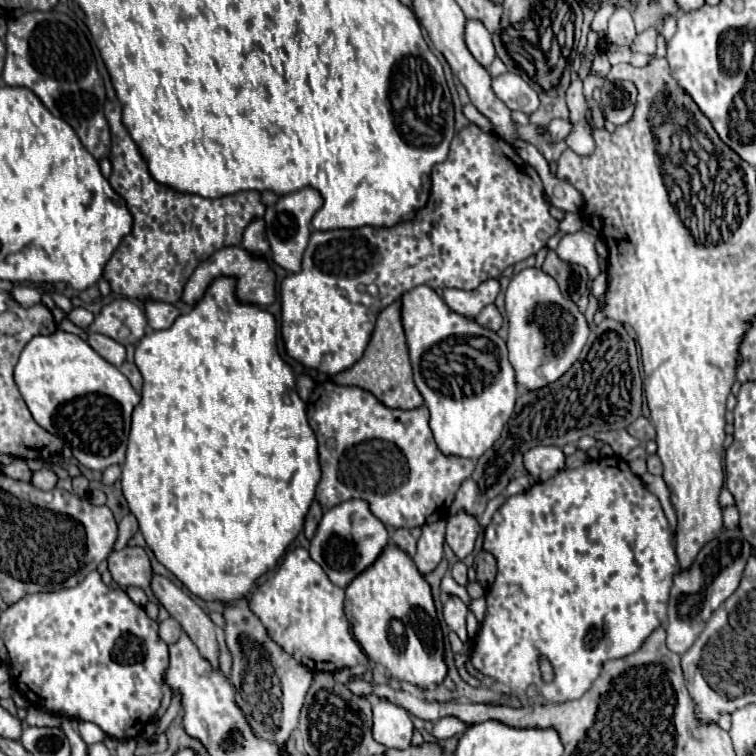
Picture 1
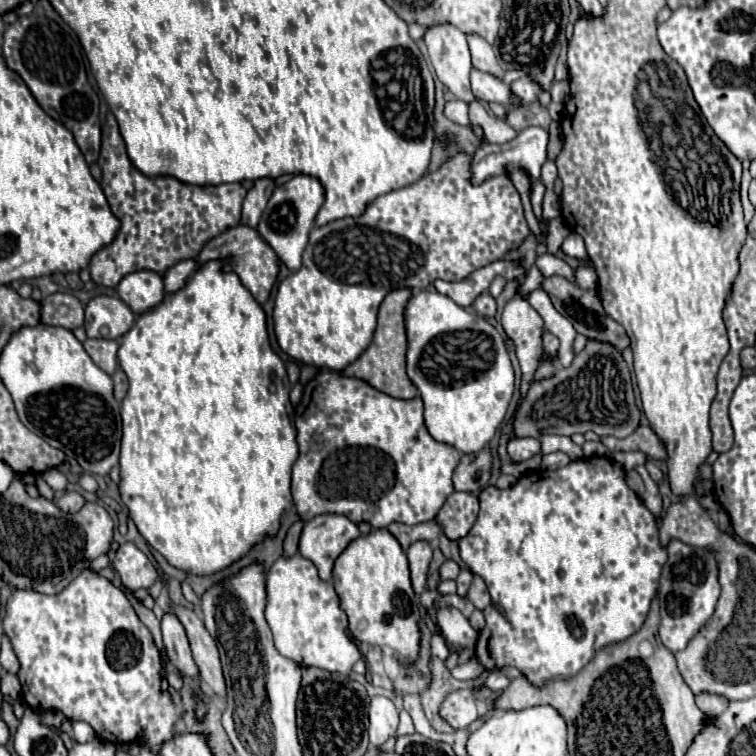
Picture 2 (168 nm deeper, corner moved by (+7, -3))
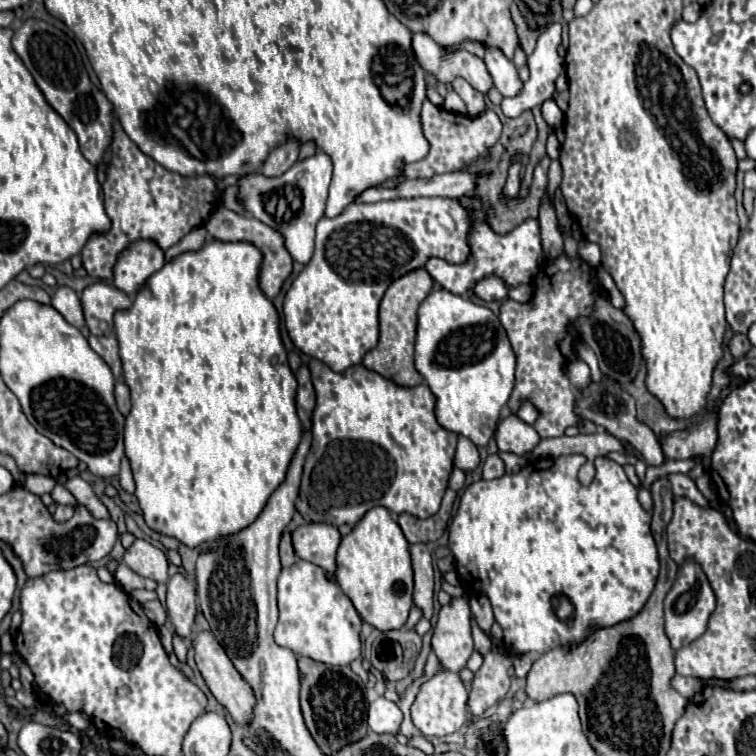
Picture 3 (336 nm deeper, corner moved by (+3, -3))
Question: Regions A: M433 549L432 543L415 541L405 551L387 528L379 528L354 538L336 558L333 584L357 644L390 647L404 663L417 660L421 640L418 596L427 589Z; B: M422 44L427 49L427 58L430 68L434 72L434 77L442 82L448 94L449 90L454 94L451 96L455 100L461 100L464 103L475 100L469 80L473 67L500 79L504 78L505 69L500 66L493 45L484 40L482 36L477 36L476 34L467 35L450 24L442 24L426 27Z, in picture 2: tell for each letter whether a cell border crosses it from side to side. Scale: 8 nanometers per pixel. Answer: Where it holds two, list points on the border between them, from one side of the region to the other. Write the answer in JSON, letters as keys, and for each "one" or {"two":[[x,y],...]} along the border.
{"A":{"two":[[407,551],[410,583],[413,591],[418,595]]},"B":{"two":[[467,35],[466,40],[472,67]]}}

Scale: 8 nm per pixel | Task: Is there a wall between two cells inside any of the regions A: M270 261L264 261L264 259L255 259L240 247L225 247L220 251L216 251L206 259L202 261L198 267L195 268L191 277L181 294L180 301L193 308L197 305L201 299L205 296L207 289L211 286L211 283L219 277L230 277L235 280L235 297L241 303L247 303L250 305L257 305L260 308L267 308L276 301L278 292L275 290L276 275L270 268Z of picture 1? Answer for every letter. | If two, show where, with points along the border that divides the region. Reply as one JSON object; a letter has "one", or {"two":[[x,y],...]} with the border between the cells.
{"A":"one"}

